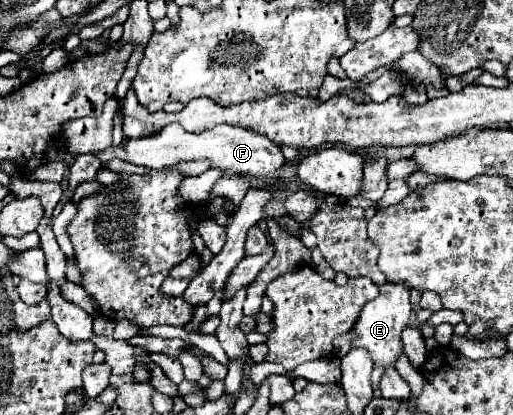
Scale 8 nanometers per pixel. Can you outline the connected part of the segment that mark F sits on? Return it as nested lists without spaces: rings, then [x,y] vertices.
[[[169,124],[161,128],[157,136],[143,136],[137,140],[127,140],[125,144],[109,146],[107,150],[97,152],[95,156],[101,160],[101,166],[107,166],[109,160],[113,158],[121,158],[125,162],[147,166],[147,168],[163,168],[163,166],[177,164],[179,160],[209,158],[213,162],[213,168],[223,168],[229,174],[243,174],[243,176],[253,176],[253,178],[271,176],[285,164],[281,148],[273,144],[273,140],[249,128],[239,128],[239,126],[229,126],[229,124],[217,124],[213,130],[203,130],[199,134],[187,132],[181,124]]]

